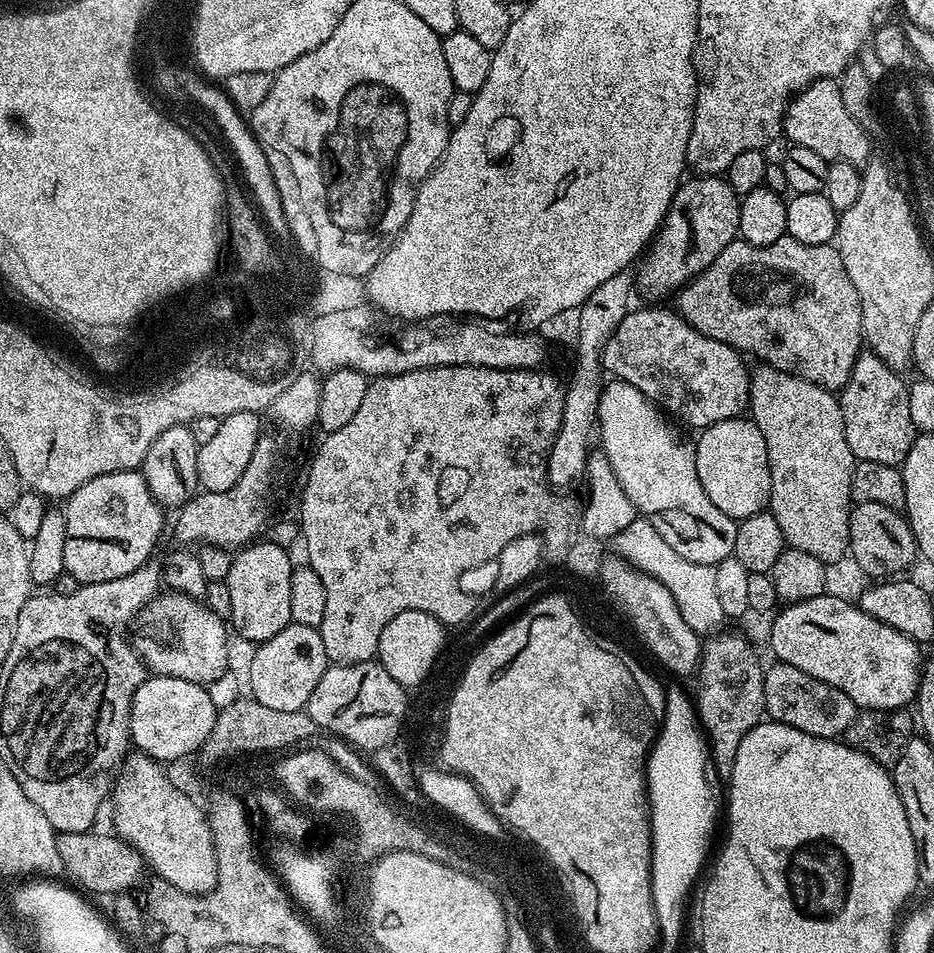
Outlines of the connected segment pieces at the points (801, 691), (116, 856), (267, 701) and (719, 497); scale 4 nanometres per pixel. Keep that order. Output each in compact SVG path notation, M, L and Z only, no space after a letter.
M779 662L767 665L764 674L764 710L769 721L827 740L843 737L858 715L856 703L842 690L798 670L798 666Z
M89 830L87 832L62 832L56 837L58 858L62 858L62 866L66 876L73 885L79 886L85 893L112 892L124 894L143 878L146 865L140 853L127 841L116 834L107 836L104 832Z
M287 624L274 638L263 641L248 664L248 684L252 687L253 700L268 706L274 711L299 712L307 709L310 694L330 666L326 646L320 637L319 628Z
M748 418L723 420L703 429L699 436L700 441L694 444L696 469L702 490L706 490L706 498L710 498L722 514L731 516L737 522L761 511L767 505L772 487L766 438L762 438L758 426Z

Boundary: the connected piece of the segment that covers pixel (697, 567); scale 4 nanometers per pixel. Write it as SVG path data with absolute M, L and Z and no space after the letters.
M638 516L627 528L624 528L614 539L617 552L627 563L662 582L675 598L686 624L698 634L710 634L717 631L726 618L719 605L715 587L713 567L707 564L688 562L676 550L667 545L652 522Z

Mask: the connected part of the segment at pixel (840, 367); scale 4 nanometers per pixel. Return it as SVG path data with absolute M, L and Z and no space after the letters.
M737 238L726 246L726 250L722 250L722 254L718 254L718 258L714 258L714 262L707 270L699 272L693 280L689 280L683 288L679 289L675 300L677 304L675 307L678 309L679 315L683 316L692 327L704 336L728 344L731 348L735 348L744 354L753 352L757 356L755 358L757 361L774 366L783 372L792 372L795 376L800 376L804 380L809 380L829 390L842 390L846 386L846 382L856 365L856 359L862 351L864 327L858 323L862 318L862 310L858 302L858 290L854 290L854 282L850 282L850 274L846 274L844 269L843 258L832 244L806 246L797 240L785 238L774 242L770 246L759 248L753 244L747 244L742 238Z

